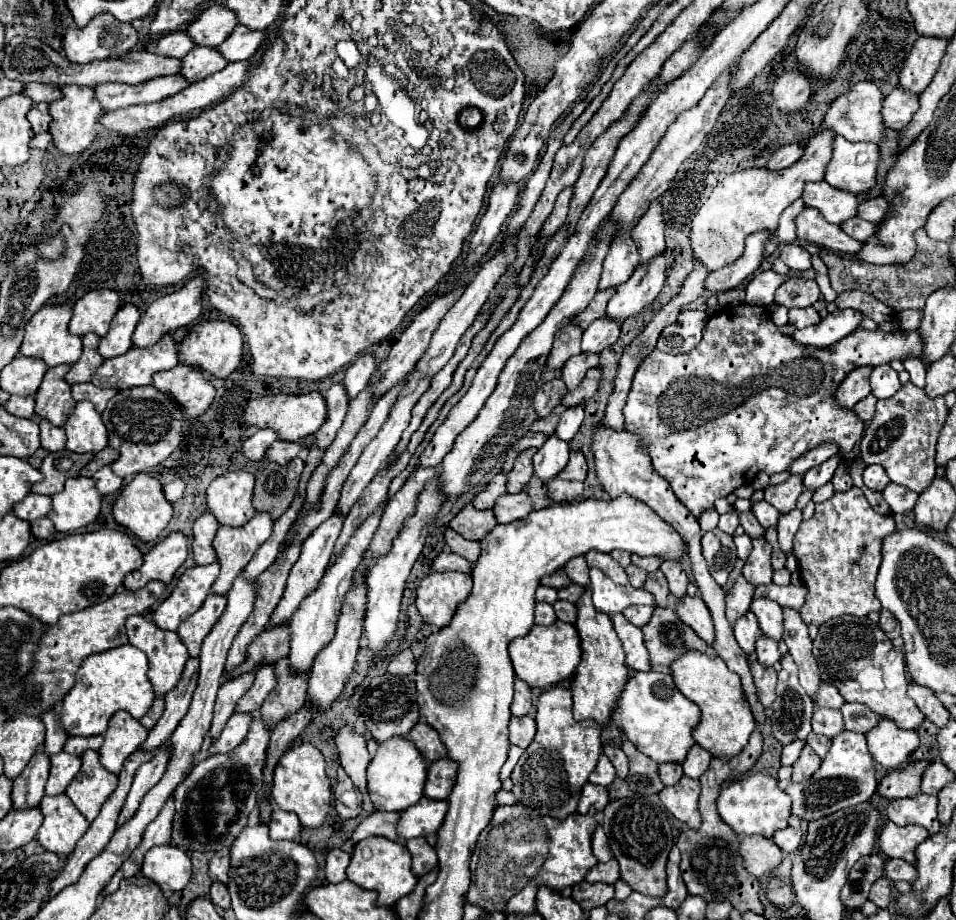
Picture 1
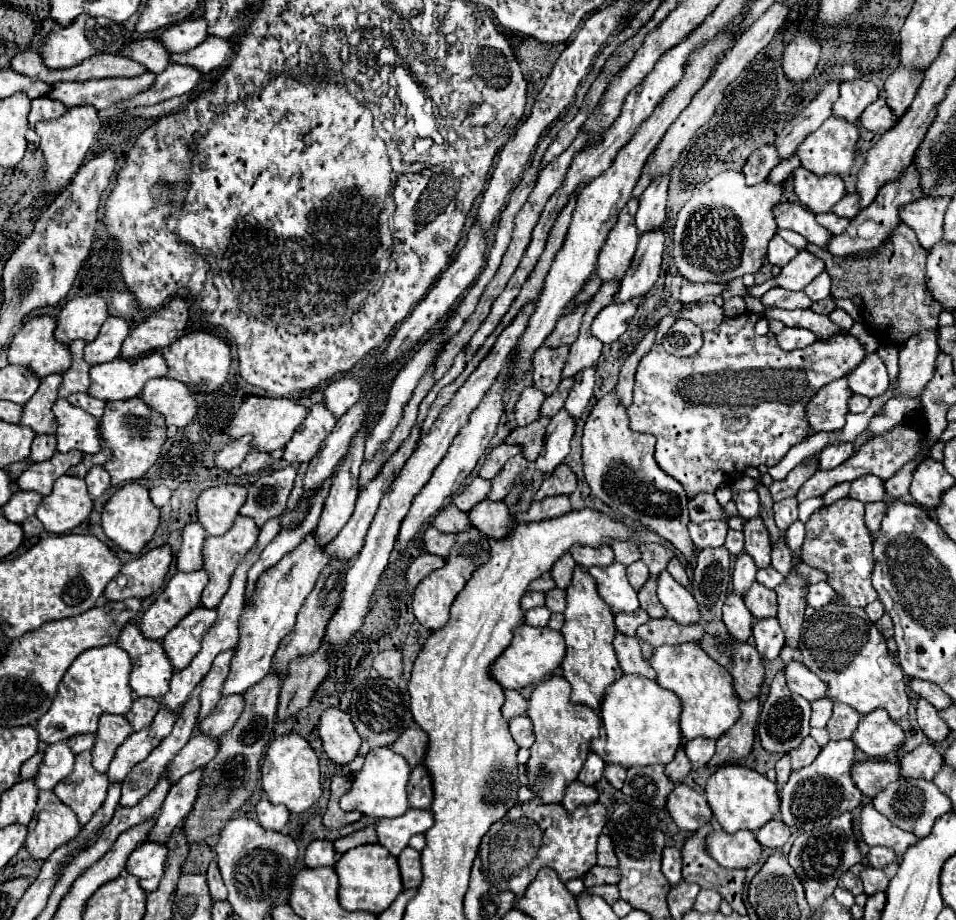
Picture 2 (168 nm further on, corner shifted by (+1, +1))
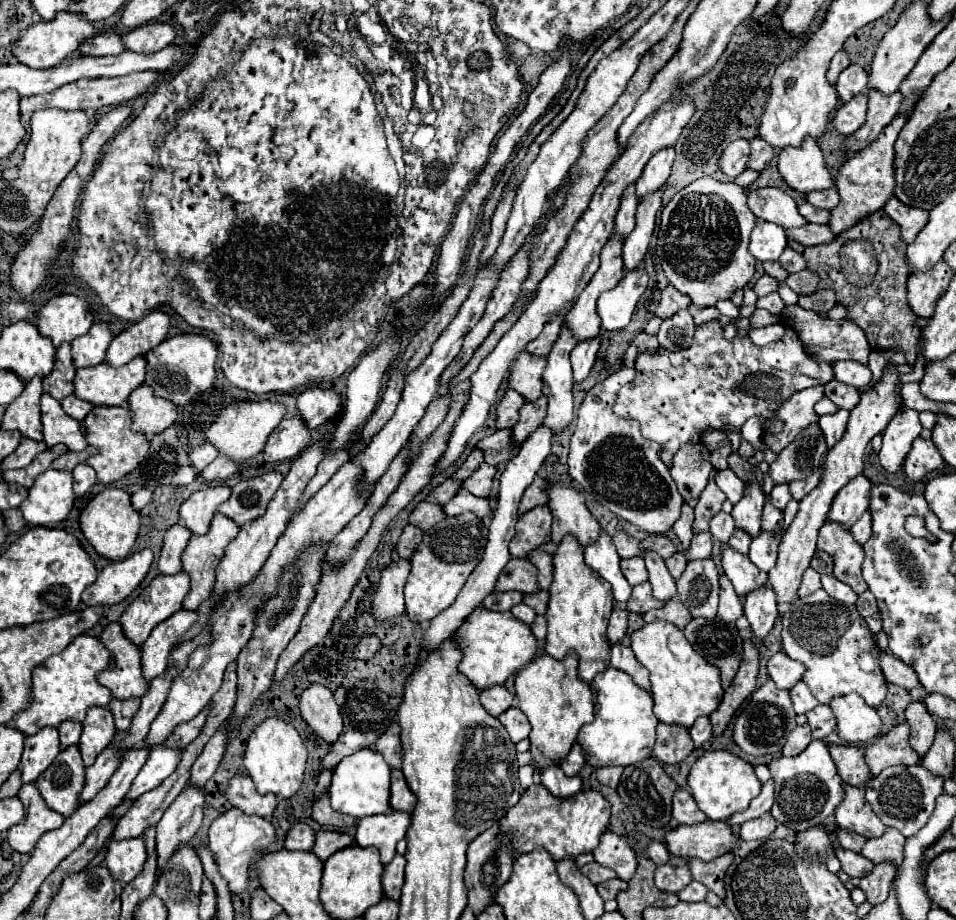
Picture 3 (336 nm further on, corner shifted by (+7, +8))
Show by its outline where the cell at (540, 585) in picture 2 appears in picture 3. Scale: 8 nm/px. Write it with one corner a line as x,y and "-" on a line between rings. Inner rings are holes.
511,559
503,573
499,575
499,581
495,585
497,591
521,591
521,593
537,593
539,583
535,581
535,565
527,559

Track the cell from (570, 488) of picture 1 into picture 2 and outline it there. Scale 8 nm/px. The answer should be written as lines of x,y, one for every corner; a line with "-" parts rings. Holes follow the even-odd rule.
563,494
563,496
551,496
551,498
545,498
541,502
531,502
529,510
525,512
525,518
523,522
541,522
541,520
549,520
549,518
559,518
563,514
571,512
571,504
569,504
569,498

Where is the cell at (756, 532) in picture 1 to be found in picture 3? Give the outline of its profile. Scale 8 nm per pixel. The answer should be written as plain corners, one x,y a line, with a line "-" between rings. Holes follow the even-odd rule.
683,445
673,457
671,477
685,501
699,499
705,489
713,467
709,463
709,451
705,445

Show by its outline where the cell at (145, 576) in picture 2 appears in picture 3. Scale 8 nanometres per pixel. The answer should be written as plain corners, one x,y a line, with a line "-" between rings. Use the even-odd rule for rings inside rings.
141,549
121,561
109,563
97,577
95,583
91,583
83,591
83,603
85,605
115,605
125,601
147,577
153,563
153,551

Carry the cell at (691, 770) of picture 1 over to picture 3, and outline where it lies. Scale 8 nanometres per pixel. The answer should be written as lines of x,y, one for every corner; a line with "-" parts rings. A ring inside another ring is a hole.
699,717
695,721
695,725
689,729
689,737
693,741
695,747
701,747
703,743
707,743
711,739
711,723
709,717

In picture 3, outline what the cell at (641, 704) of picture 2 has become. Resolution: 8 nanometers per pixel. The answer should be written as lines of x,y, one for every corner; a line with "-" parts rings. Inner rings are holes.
607,667
599,673
591,681
591,689
595,693
595,721
583,725
577,735
577,743
583,747
587,763
593,767
627,767
651,757
659,725
659,719
653,713
651,693
639,689
631,675
617,671
615,667

